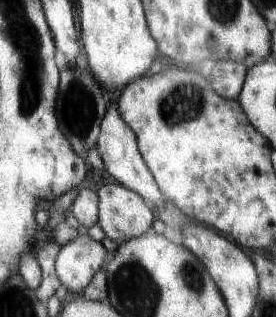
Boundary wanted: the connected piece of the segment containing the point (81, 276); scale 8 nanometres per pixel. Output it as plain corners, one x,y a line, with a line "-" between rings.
78,235
61,246
56,260
56,273
70,292
82,293
106,265
106,250
88,235

